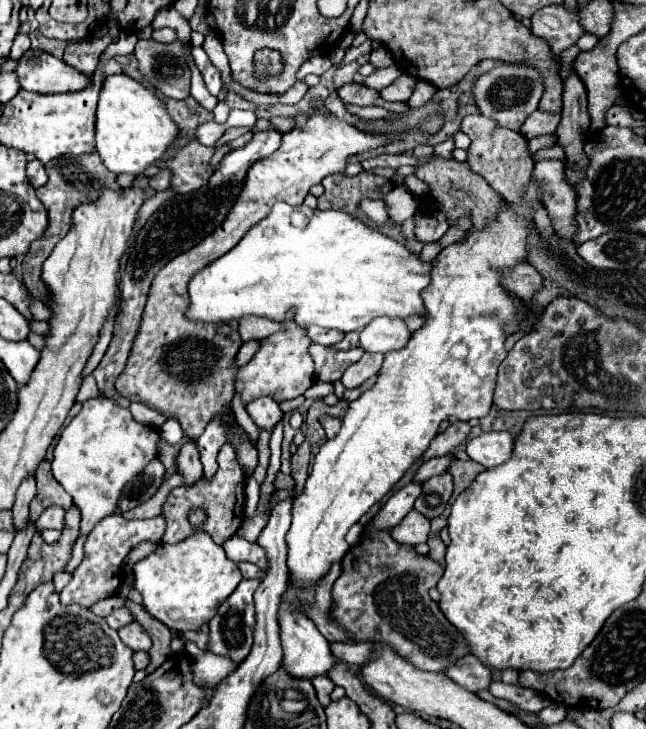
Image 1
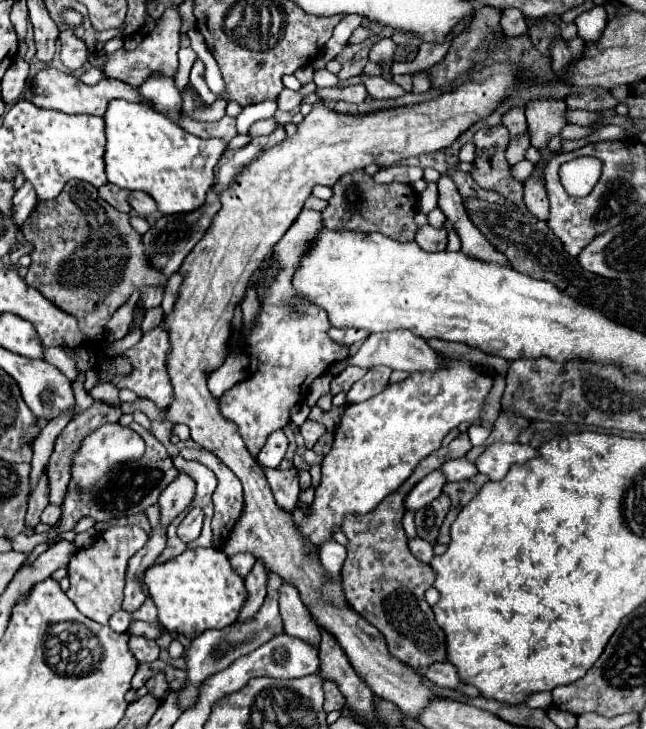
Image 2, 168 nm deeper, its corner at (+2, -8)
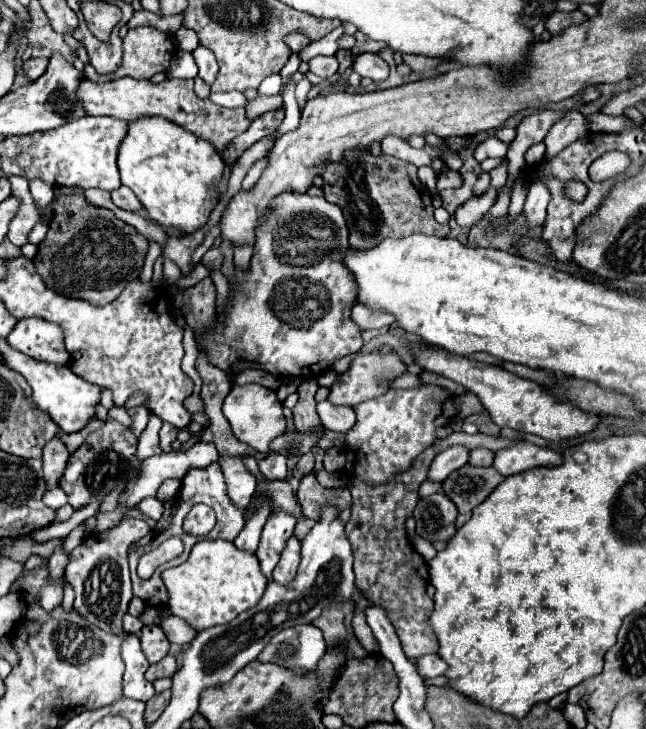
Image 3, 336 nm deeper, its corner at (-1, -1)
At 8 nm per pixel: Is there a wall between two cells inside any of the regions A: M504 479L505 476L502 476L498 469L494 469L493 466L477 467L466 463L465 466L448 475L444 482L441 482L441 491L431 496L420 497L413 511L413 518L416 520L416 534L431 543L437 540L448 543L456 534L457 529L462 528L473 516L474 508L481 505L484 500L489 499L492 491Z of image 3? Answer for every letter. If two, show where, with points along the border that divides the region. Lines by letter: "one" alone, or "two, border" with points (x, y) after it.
A: two, border (440, 491), (455, 505), (457, 515), (454, 522), (457, 528)

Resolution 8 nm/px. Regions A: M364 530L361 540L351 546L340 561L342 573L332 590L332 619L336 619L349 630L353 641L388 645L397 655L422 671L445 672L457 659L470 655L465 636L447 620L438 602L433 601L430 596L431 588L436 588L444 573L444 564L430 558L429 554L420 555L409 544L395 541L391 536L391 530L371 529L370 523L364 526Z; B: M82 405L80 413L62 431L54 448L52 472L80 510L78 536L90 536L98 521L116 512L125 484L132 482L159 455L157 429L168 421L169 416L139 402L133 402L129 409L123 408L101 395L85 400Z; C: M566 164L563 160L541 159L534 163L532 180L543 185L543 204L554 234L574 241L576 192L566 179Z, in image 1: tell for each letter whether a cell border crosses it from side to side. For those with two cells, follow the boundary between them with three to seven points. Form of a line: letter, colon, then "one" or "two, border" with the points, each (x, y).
A: one
B: two, border (129, 409), (131, 415), (138, 422), (153, 426), (156, 429)
C: one

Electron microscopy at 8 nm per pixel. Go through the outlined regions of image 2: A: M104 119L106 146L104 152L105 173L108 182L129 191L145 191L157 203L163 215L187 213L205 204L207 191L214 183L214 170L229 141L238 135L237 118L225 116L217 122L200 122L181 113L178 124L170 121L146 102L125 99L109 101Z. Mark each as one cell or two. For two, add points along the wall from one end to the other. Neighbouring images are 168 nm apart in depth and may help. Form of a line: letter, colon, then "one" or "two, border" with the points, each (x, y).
A: two, border (177, 124), (198, 137), (207, 139), (217, 137), (227, 142)

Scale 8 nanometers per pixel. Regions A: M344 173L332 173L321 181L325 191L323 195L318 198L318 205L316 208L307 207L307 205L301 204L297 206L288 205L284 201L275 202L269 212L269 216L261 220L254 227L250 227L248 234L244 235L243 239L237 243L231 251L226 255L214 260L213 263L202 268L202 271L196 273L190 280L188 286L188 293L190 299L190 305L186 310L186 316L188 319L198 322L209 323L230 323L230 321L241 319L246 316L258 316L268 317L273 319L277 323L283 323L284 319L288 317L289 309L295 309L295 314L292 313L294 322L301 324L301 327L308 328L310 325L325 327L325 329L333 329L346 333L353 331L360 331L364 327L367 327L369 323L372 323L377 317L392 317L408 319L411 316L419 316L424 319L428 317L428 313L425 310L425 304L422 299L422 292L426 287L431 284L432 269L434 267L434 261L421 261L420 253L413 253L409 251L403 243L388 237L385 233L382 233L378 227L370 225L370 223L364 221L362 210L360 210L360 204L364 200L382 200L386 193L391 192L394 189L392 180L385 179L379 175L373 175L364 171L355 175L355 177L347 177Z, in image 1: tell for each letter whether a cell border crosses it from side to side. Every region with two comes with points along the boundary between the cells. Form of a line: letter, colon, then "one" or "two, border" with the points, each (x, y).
A: two, border (315, 208), (334, 208), (362, 217)

